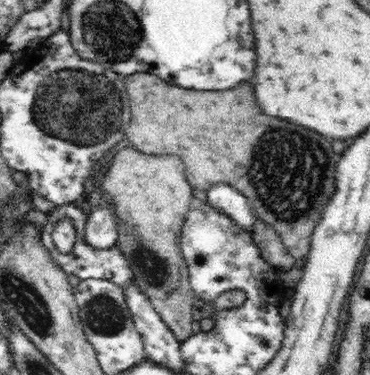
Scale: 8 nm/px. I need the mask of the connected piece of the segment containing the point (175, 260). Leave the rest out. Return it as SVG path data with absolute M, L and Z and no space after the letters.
M122 147L116 154L116 160L104 180L104 190L110 196L110 200L118 206L120 218L118 218L118 240L115 243L122 253L126 253L130 268L134 270L134 280L142 287L142 292L150 297L154 309L160 314L163 322L173 331L175 338L184 342L190 340L193 335L192 324L194 322L194 302L198 300L194 290L190 286L190 275L186 259L182 254L180 244L182 242L182 224L186 220L187 212L197 204L194 197L195 188L186 180L186 168L182 162L172 158L152 158L146 154L136 152L136 149Z

